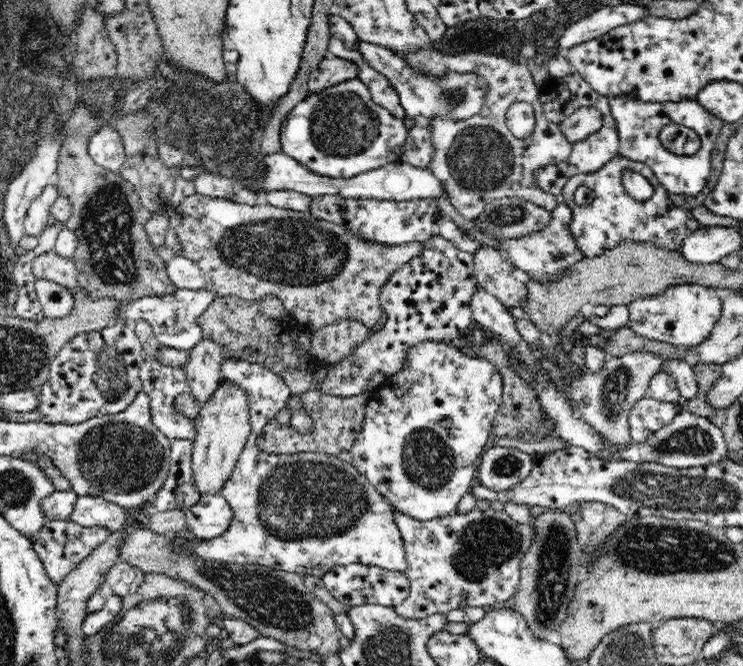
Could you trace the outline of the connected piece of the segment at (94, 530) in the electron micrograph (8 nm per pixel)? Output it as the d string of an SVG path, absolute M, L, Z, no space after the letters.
M47 520L36 534L29 537L32 548L36 551L45 568L47 576L56 584L59 584L74 568L90 556L97 546L108 540L111 532L102 527L83 527L76 522L63 520Z

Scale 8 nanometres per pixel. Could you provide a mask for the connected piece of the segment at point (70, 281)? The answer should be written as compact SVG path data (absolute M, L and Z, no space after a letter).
M50 250L37 256L29 264L33 269L35 277L44 278L52 282L57 282L60 286L69 287L75 295L78 292L79 282L73 259L62 258L60 254L56 254L55 250Z

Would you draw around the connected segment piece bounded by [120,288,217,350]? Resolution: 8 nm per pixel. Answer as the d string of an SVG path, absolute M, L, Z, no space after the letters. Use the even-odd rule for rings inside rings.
M177 289L172 294L166 294L159 297L158 295L148 295L138 300L122 302L121 304L121 321L126 324L132 324L136 320L146 320L152 327L157 341L163 346L172 346L176 350L190 350L197 342L203 339L203 332L198 324L198 317L204 312L208 305L217 297L212 290L186 290Z

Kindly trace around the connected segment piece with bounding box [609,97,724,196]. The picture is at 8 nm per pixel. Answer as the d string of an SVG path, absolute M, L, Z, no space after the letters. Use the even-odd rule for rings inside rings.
M610 97L611 114L615 119L619 135L619 154L632 161L647 164L666 190L674 194L696 196L704 190L710 176L711 154L716 138L724 126L721 119L714 117L702 104L694 100L681 102L641 102L624 97ZM670 124L680 124L698 134L701 140L700 150L693 156L678 155L669 152L660 140L662 128Z

